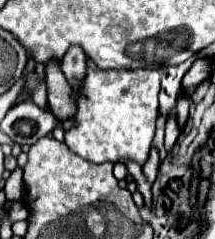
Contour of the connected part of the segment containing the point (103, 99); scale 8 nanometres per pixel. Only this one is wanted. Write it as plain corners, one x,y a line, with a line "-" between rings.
87,69
77,97
75,125
67,129
67,147
93,163
117,163
121,157
143,165
147,161
159,113
159,71
153,69

